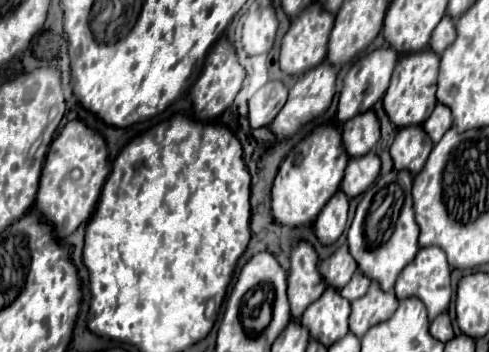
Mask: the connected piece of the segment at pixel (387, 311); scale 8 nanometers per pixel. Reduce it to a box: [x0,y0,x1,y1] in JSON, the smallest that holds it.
[349,280,399,336]

